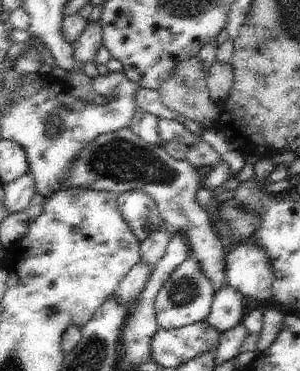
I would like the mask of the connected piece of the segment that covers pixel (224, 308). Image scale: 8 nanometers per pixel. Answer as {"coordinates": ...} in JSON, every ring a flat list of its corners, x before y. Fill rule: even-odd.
{"coordinates":[[227,284,218,292,208,321,221,332,225,332,242,325,247,315,247,297]]}

